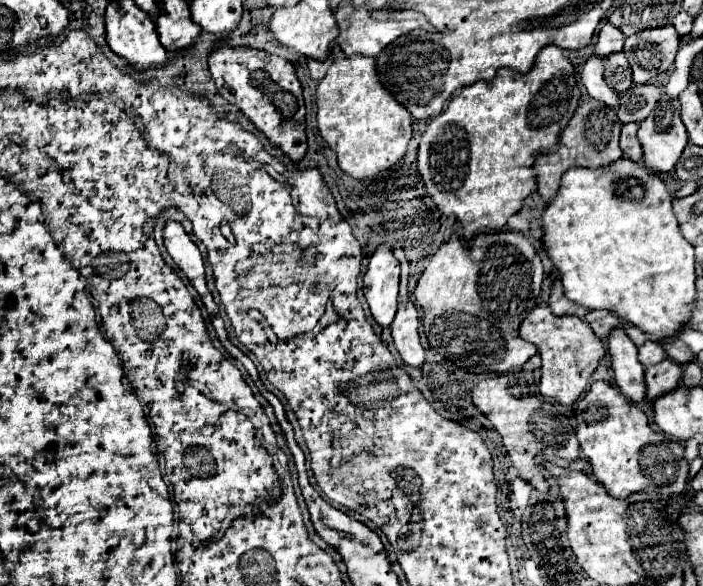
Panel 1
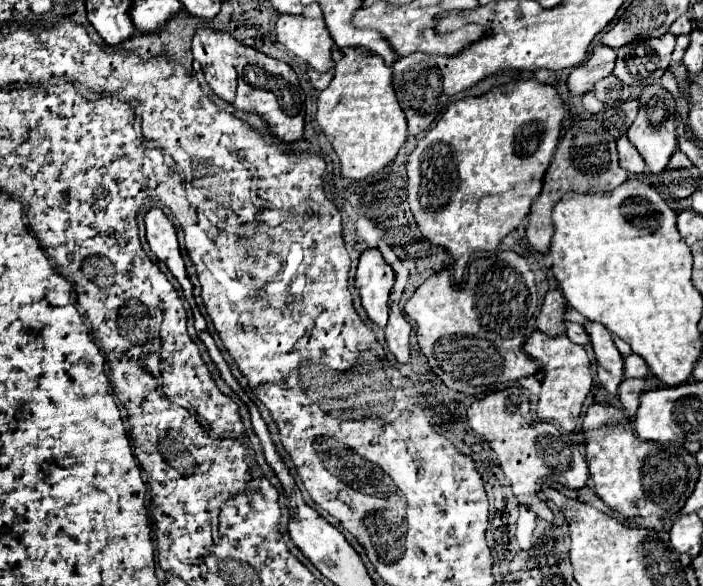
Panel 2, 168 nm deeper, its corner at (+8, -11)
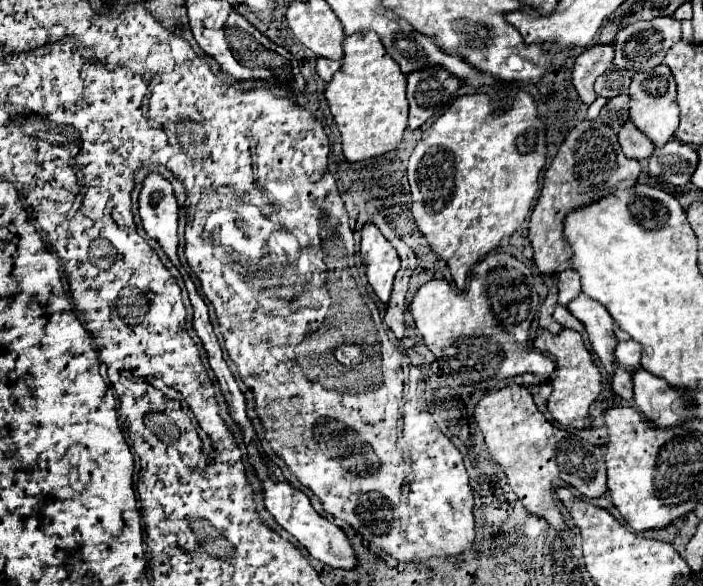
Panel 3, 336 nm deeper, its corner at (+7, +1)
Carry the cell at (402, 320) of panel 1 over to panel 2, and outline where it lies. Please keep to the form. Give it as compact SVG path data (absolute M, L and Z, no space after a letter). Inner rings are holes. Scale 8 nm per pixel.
M399 264L395 270L395 286L391 290L391 310L389 310L389 324L385 326L385 340L389 350L393 352L393 356L397 358L399 364L407 364L409 362L409 338L411 338L411 324L405 320L403 312L399 310L399 300L401 300L401 292L403 286L407 284L407 276L409 272Z

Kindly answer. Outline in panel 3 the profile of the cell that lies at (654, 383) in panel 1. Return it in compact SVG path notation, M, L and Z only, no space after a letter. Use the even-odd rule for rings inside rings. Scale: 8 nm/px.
M616 368L612 376L612 390L616 396L620 396L626 402L632 402L632 384L630 384L630 372L624 368Z

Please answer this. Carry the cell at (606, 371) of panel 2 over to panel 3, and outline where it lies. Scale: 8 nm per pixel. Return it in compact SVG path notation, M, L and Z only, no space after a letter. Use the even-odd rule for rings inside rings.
M586 294L576 296L568 304L568 310L584 324L588 340L592 344L592 350L600 358L606 372L612 374L614 372L612 362L614 362L616 336L614 336L614 320L608 314L608 310L602 304L594 302L592 298L586 298Z

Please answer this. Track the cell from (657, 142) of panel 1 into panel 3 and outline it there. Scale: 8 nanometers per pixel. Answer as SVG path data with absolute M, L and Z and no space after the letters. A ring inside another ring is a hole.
M660 64L652 72L634 74L628 92L630 92L630 118L634 126L646 132L646 136L650 136L650 140L656 146L666 144L672 138L674 130L678 128L678 116L680 116L680 108L676 102L676 82L670 68L666 64Z

